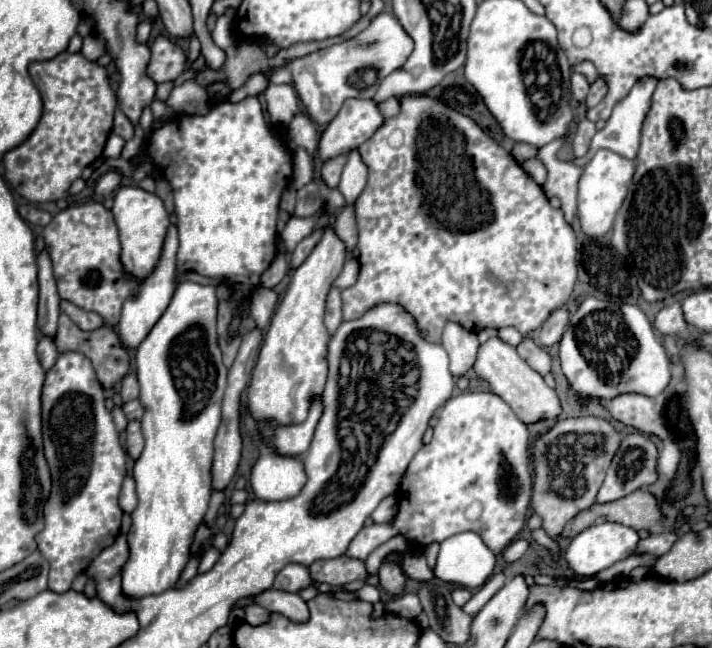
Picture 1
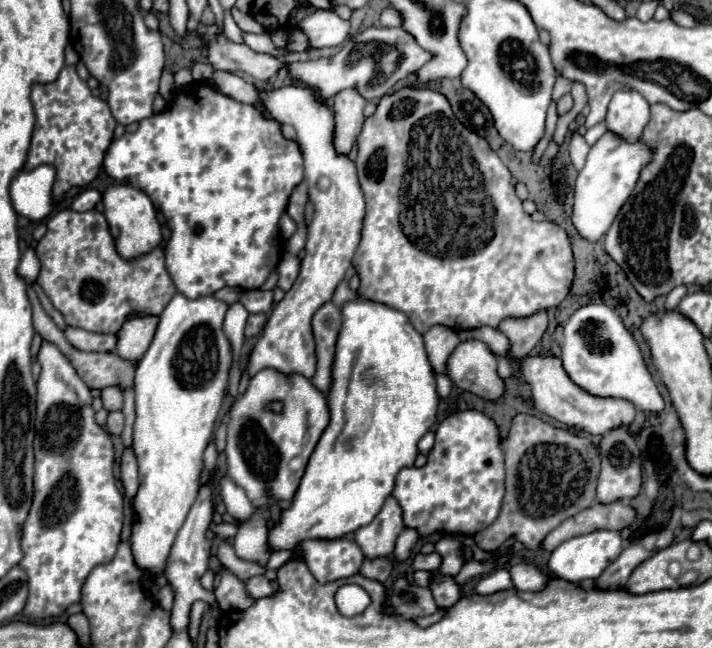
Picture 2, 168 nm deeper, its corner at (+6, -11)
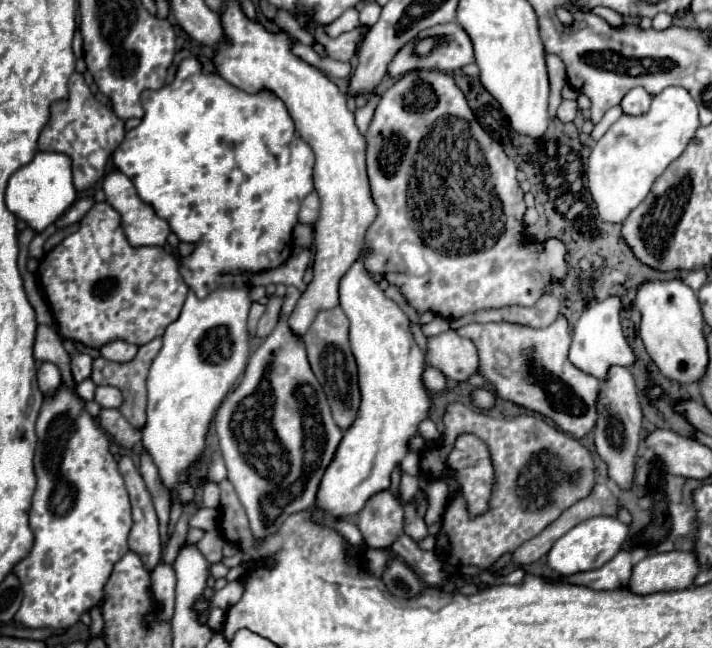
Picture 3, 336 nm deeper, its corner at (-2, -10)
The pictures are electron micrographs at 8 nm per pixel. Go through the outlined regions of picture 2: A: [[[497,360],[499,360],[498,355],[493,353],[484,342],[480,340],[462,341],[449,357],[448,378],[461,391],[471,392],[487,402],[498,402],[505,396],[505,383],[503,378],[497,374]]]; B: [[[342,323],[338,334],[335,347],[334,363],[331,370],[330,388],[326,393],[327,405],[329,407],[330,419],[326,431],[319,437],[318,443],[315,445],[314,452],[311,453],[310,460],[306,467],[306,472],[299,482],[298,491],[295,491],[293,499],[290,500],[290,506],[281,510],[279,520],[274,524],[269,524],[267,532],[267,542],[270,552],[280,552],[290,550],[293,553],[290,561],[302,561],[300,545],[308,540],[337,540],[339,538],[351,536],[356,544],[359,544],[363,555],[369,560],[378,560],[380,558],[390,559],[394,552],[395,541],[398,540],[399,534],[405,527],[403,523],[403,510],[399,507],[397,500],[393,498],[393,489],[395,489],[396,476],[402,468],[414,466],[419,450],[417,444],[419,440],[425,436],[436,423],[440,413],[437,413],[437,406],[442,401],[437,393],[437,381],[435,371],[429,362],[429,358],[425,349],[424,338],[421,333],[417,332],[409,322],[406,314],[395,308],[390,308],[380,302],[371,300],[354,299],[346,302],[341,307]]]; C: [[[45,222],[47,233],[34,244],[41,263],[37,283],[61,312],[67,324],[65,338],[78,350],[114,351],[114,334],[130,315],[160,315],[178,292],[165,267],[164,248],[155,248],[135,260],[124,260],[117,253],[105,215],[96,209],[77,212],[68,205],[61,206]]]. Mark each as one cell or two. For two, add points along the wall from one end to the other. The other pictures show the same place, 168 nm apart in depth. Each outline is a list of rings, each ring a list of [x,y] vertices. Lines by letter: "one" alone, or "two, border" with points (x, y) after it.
A: one
B: two, border (392, 495), (382, 503), (374, 517), (368, 523), (359, 527), (353, 533), (353, 536)
C: two, border (67, 325), (81, 327), (98, 333), (111, 333), (113, 335)

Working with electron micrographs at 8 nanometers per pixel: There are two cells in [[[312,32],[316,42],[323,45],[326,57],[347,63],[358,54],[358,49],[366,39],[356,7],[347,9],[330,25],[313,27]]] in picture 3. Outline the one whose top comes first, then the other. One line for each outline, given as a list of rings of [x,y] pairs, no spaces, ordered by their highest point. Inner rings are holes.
[[[351,7],[342,13],[339,18],[335,19],[330,25],[323,26],[323,30],[330,37],[337,37],[347,31],[355,30],[355,27],[360,26],[359,10],[356,7]]]
[[[360,25],[355,27],[355,30],[347,31],[338,35],[337,37],[330,37],[327,35],[322,27],[313,27],[313,35],[316,42],[323,45],[326,57],[331,57],[335,61],[349,61],[353,60],[355,54],[358,54],[358,49],[366,39],[364,28]]]

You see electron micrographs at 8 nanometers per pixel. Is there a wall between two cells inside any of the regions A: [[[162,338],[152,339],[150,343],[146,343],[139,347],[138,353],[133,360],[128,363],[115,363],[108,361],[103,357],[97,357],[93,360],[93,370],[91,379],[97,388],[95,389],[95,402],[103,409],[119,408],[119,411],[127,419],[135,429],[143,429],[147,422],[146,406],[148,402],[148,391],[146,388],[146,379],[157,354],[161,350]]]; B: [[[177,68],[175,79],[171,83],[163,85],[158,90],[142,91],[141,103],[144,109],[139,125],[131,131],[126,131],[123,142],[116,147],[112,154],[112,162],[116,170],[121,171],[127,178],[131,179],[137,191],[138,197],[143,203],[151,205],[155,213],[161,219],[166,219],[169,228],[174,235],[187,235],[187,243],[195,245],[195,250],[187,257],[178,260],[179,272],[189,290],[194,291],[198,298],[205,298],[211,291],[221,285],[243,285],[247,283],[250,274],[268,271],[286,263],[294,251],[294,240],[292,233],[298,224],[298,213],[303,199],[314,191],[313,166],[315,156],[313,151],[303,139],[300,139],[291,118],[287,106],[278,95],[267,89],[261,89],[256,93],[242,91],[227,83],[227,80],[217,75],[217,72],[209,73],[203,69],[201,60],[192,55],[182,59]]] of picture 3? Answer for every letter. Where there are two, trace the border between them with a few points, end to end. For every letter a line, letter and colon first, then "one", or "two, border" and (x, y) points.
A: two, border (97, 386), (116, 386), (122, 396), (122, 403), (119, 407)
B: one

